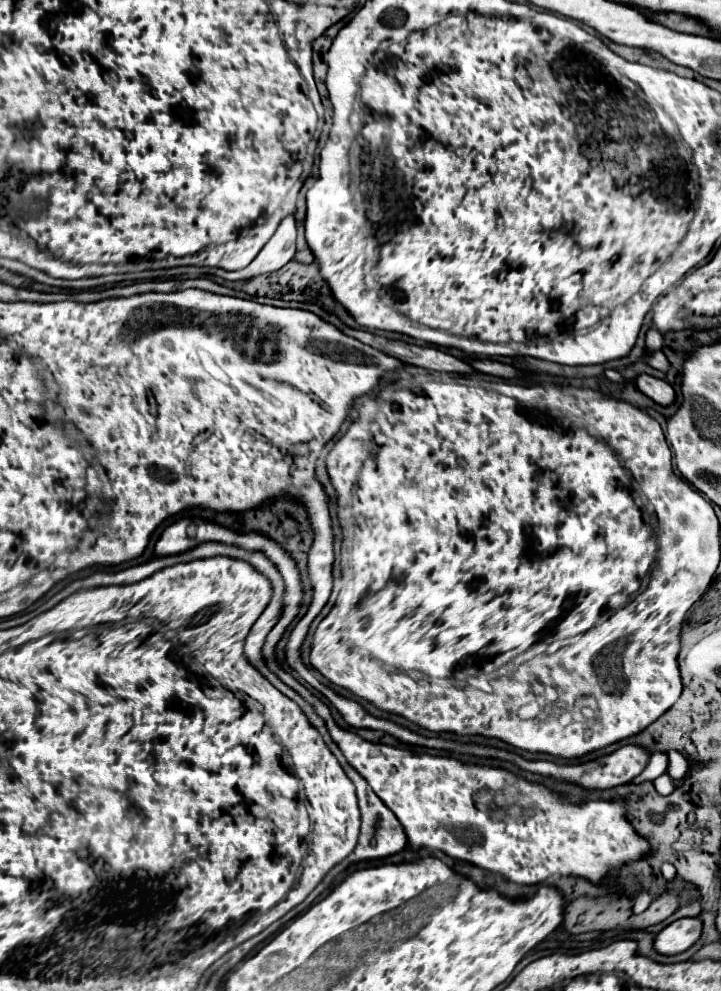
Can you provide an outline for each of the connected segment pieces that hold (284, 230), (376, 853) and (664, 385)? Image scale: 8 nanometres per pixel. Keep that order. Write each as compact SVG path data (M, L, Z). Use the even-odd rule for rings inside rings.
M286 216L274 236L266 242L260 254L242 270L226 272L222 268L208 268L208 276L220 276L224 280L248 280L266 272L274 272L278 266L288 264L296 252L296 222L294 216Z
M324 732L322 734L322 738L324 738L324 742L328 744L328 748L332 750L332 754L338 758L338 762L340 762L340 766L344 768L344 772L348 774L348 778L354 782L354 786L356 786L356 794L358 794L358 806L360 806L360 812L362 812L362 828L360 828L360 844L354 848L354 852L342 862L342 864L338 864L332 872L330 872L330 878L328 878L328 884L330 884L330 880L338 874L338 872L342 872L348 864L352 864L352 862L360 862L360 860L372 860L372 858L384 858L384 856L390 856L390 854L396 854L396 852L400 852L404 846L406 846L406 836L404 836L404 828L402 828L402 824L398 822L398 818L382 804L382 800L370 790L370 786L368 786L368 782L346 762L346 758L344 758L344 754L342 754L342 750L338 748L338 744L332 740L332 736L328 734L328 732Z
M642 374L636 378L636 386L640 388L640 392L644 392L648 398L652 398L660 406L670 406L674 400L674 388L666 380Z

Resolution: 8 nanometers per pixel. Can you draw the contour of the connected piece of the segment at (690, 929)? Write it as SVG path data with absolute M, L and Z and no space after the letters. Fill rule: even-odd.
M698 916L680 918L680 920L674 920L672 924L668 924L662 932L658 933L654 940L654 948L666 956L682 954L698 942L700 934L702 934L702 922Z

